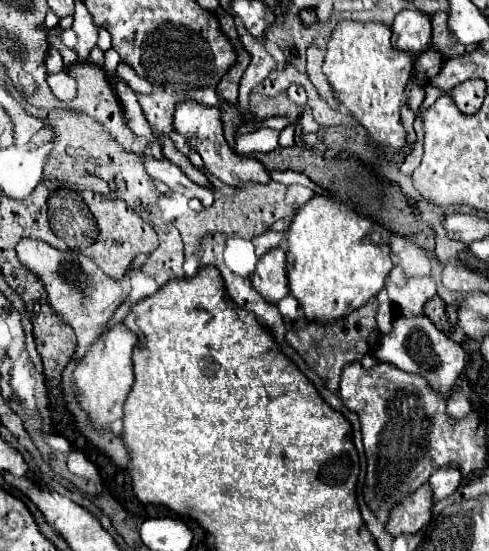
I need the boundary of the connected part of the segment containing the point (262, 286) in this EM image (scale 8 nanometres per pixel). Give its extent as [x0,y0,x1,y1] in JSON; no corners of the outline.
[252,246,290,304]

